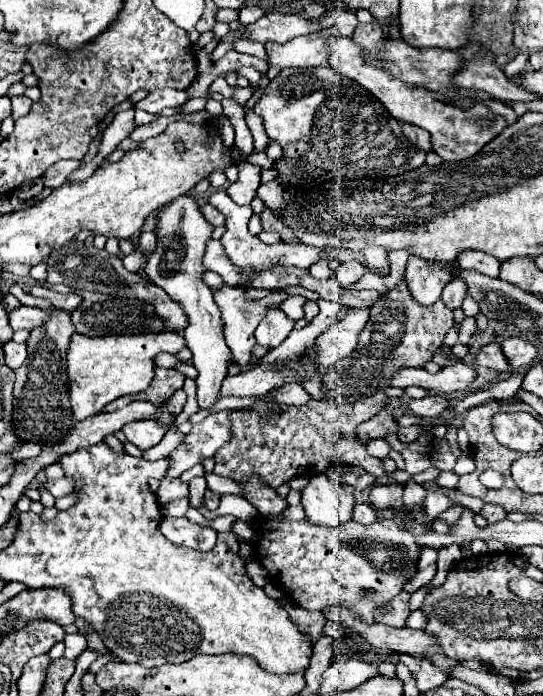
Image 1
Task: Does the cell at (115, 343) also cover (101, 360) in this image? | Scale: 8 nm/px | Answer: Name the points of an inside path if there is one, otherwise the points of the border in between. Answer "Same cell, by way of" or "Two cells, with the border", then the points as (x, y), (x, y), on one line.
Same cell, by way of (105, 350)

